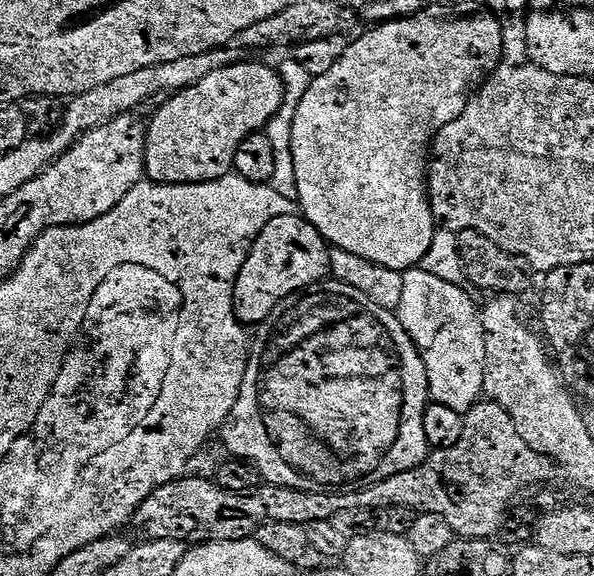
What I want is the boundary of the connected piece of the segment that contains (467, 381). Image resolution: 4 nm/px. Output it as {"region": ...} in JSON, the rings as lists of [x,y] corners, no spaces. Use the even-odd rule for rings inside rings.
{"region":[[[412,269],[404,274],[405,293],[401,293],[401,305],[397,309],[399,323],[423,359],[430,398],[466,413],[483,395],[487,354],[481,311],[457,284],[423,270]]]}

